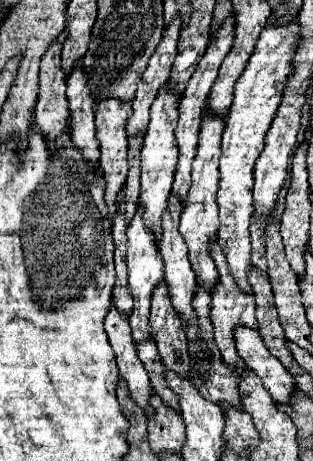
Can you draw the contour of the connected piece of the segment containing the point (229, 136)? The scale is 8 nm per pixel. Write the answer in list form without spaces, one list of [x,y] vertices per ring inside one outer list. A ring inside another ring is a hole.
[[[270,16],[268,26],[262,30],[256,42],[254,54],[250,56],[244,72],[234,86],[234,102],[222,134],[220,186],[216,192],[216,202],[220,208],[218,244],[224,250],[236,284],[246,294],[252,294],[252,286],[248,282],[248,274],[252,268],[248,232],[252,218],[252,166],[256,154],[260,154],[260,146],[264,146],[264,134],[272,122],[272,114],[276,114],[276,106],[280,104],[280,90],[284,88],[284,78],[288,78],[288,62],[292,62],[292,46],[296,46],[296,22],[292,22],[292,26],[284,26],[284,30],[276,30]]]

